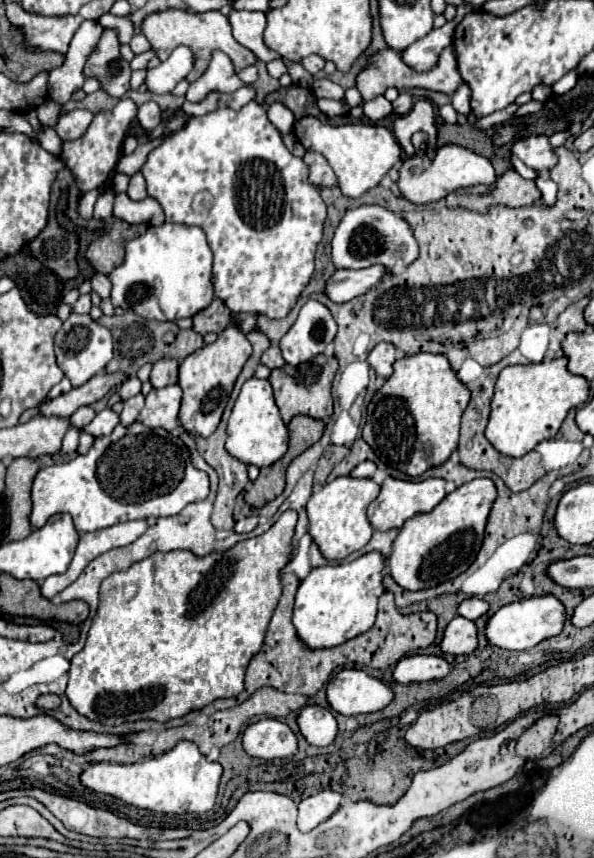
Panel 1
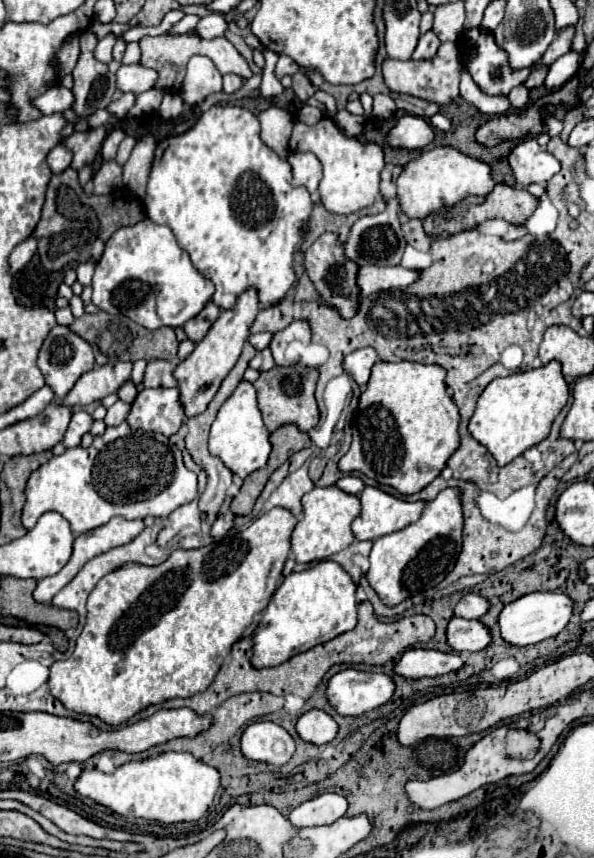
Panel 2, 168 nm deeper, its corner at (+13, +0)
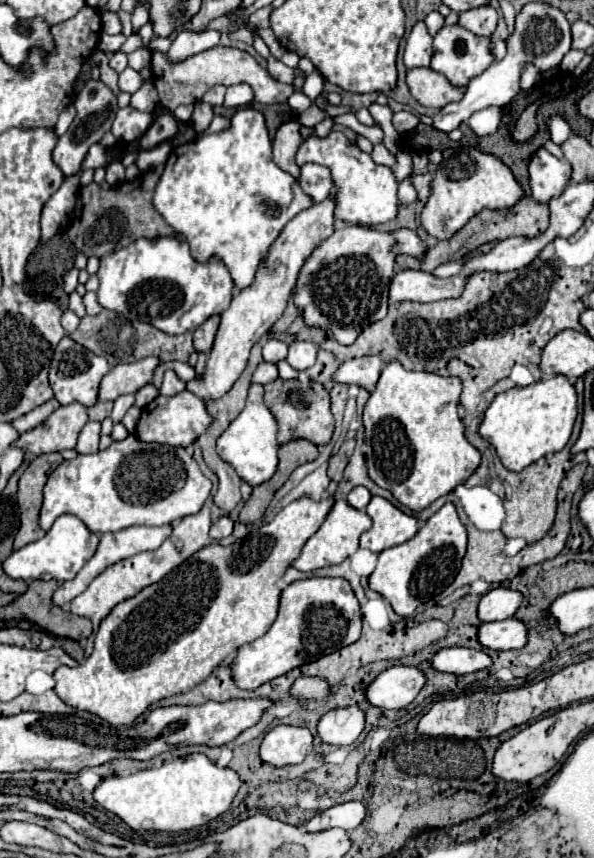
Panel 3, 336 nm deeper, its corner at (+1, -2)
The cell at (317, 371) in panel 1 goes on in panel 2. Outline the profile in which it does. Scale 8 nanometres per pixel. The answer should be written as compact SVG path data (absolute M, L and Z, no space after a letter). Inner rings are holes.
M302 365L272 367L270 371L260 373L260 377L254 381L254 387L258 391L258 407L262 411L268 433L274 433L282 425L296 425L300 431L308 433L318 425L320 411L314 399L316 381L318 381L318 371Z

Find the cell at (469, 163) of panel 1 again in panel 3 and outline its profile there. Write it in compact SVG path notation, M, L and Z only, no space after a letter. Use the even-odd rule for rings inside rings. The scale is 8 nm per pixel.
M458 147L444 149L442 163L438 165L432 185L430 197L420 213L422 227L436 239L448 239L458 229L462 229L472 215L480 209L504 209L518 203L524 195L522 187L516 183L512 171L494 155L482 153L474 147Z

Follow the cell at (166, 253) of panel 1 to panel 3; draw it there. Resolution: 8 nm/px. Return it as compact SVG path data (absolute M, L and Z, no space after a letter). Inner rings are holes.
M174 235L156 239L140 237L128 247L102 257L98 279L98 303L104 309L116 311L128 319L138 317L134 305L138 305L138 293L142 293L142 321L170 335L194 331L210 315L222 313L230 305L234 289L220 259L198 263L190 255L188 243Z

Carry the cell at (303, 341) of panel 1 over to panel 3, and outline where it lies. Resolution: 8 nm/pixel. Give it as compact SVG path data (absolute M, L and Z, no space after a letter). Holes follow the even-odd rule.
M294 341L290 343L290 351L286 361L296 369L296 371L304 371L308 367L312 367L316 363L316 353L318 347L310 341Z

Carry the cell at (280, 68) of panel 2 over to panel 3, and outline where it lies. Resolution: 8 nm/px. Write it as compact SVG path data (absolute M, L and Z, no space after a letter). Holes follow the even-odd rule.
M274 57L268 59L268 71L270 75L280 81L280 83L288 83L288 85L294 85L294 77L296 77L296 71L292 67L286 67L282 61L276 61Z

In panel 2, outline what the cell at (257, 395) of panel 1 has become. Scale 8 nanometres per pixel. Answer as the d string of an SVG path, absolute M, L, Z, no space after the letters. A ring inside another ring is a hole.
M242 381L232 397L220 407L212 427L210 427L210 439L208 439L208 449L214 457L222 459L222 463L242 479L248 477L250 473L262 469L268 461L270 455L270 441L268 441L268 431L264 427L258 403L256 403L256 391L254 385L248 381Z

